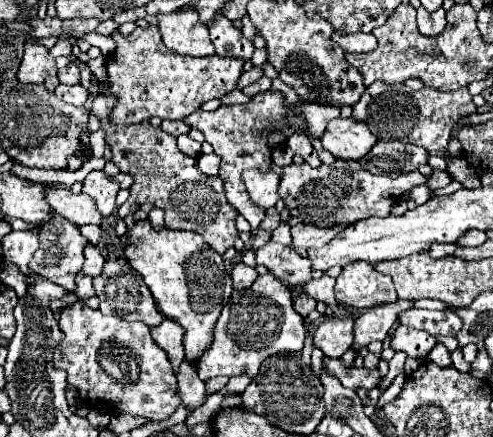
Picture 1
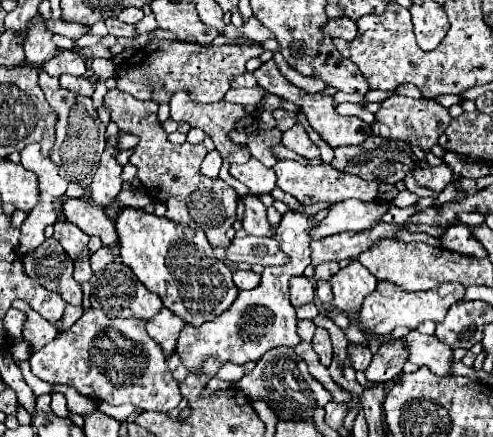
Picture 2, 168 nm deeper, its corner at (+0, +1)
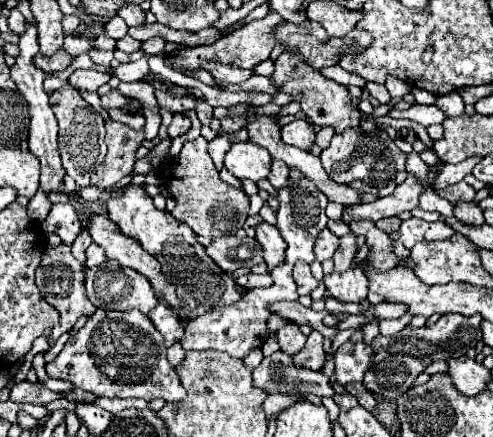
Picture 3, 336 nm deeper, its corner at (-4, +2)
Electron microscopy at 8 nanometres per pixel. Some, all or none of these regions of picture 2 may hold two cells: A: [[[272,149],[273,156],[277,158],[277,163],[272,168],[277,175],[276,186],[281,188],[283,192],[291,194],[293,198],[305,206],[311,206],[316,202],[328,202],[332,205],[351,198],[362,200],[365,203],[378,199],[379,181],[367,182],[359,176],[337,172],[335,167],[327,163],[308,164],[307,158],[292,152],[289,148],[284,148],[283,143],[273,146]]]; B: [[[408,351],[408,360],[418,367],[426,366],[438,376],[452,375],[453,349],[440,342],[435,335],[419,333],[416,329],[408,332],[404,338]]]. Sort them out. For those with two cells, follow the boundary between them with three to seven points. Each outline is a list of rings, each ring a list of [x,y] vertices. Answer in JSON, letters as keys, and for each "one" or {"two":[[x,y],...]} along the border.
{"A":{"two":[[277,161],[279,159],[292,159],[308,164]]},"B":"one"}

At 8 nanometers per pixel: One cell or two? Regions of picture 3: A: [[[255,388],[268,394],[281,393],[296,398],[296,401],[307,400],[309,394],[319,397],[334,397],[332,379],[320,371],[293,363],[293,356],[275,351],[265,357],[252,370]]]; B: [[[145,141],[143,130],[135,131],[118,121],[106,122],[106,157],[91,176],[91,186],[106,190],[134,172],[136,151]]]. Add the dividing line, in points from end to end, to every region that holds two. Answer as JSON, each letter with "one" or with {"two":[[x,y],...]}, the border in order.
{"A":"one","B":"one"}

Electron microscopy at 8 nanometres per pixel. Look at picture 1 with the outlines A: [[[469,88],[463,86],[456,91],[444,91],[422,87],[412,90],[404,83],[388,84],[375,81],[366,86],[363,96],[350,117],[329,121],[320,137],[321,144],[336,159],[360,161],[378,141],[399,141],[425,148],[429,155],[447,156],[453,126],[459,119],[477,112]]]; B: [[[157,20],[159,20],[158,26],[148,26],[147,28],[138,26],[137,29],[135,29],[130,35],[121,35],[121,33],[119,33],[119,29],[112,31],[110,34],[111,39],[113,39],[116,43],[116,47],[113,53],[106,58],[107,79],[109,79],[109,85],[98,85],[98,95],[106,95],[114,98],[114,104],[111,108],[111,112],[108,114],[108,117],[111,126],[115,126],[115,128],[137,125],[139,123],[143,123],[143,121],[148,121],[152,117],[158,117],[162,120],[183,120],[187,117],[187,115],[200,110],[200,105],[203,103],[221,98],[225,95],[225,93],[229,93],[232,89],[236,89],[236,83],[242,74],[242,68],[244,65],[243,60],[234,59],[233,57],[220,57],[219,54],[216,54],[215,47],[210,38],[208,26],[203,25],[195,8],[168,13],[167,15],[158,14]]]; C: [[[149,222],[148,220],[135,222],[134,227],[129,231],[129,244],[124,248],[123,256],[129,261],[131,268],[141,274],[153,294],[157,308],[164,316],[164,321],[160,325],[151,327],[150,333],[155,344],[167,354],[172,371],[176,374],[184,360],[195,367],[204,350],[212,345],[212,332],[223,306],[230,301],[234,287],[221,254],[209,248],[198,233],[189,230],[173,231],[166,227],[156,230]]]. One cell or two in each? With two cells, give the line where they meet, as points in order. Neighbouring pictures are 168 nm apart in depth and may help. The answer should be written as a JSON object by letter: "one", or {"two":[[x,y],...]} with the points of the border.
{"A":{"two":[[350,117],[362,122],[378,140]]},"B":{"two":[[158,26],[162,42],[180,54],[191,56],[216,54]]},"C":{"two":[[164,318],[174,320],[184,331],[181,342],[185,359]]}}

